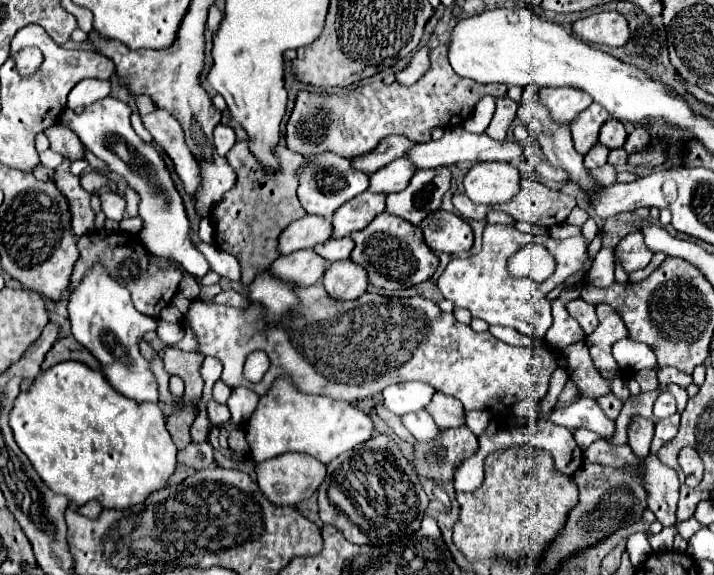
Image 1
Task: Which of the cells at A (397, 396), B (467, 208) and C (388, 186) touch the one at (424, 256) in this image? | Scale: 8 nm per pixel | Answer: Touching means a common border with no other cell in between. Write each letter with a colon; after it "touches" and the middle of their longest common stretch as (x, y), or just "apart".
A: apart
B: apart
C: apart

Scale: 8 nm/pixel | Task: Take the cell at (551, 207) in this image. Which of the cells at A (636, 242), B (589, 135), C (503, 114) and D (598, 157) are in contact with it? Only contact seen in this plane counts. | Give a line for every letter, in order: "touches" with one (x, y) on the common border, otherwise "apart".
A: apart
B: apart
C: apart
D: apart

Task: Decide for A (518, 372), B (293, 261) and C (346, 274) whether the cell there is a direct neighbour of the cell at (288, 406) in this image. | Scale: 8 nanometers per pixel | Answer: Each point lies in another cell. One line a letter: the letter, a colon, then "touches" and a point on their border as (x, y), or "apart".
A: touches (305, 392)
B: apart
C: apart

